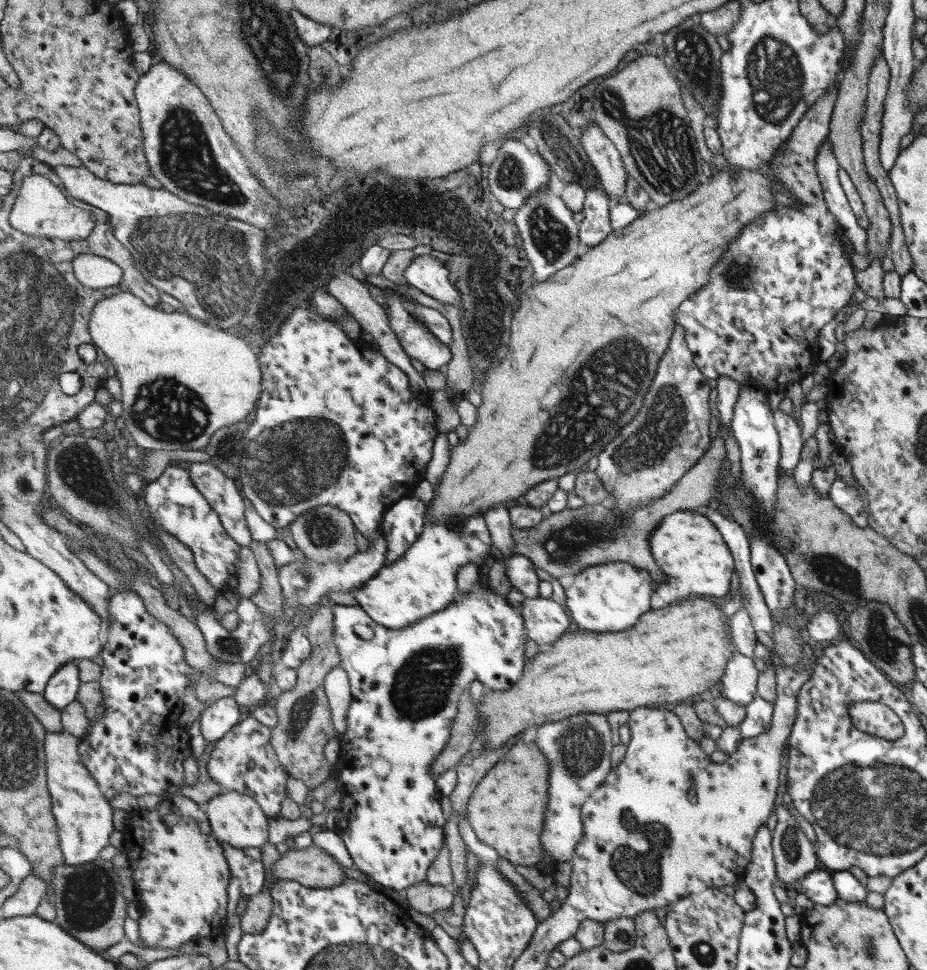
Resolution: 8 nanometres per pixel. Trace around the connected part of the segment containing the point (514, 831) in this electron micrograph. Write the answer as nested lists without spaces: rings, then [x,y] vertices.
[[[535,740],[519,741],[501,759],[477,785],[469,802],[468,821],[472,824],[479,839],[487,846],[493,846],[501,858],[509,859],[514,864],[539,867],[544,861],[542,834],[545,832],[547,806],[551,804],[550,766],[546,754],[538,747]]]

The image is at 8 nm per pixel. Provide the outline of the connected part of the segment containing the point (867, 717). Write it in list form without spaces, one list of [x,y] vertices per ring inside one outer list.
[[[851,703],[847,705],[847,711],[847,720],[859,732],[887,741],[897,741],[903,737],[904,728],[899,717],[882,703]]]

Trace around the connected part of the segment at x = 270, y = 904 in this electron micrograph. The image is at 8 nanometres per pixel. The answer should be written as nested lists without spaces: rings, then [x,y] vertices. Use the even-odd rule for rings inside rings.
[[[262,891],[259,894],[249,895],[248,909],[241,916],[241,929],[243,933],[259,934],[269,924],[274,907],[274,898],[269,891]]]

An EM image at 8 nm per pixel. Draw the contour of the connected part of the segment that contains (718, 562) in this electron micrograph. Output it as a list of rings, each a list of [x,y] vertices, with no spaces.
[[[678,510],[667,514],[649,533],[648,545],[655,564],[666,576],[666,581],[655,583],[655,598],[659,598],[663,606],[674,605],[688,597],[715,596],[719,598],[728,594],[733,559],[719,531],[705,516],[699,515],[695,510]]]

